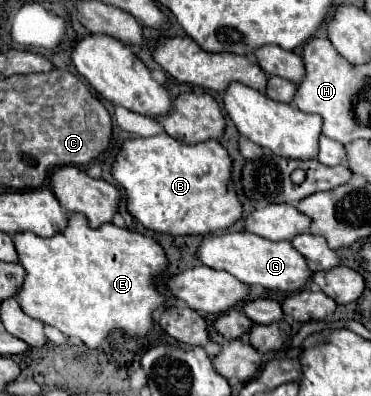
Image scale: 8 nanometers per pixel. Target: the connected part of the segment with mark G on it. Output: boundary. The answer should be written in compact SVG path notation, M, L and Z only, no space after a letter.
M246 231L204 237L198 245L196 257L206 267L226 271L246 285L262 285L264 289L300 291L300 289L304 289L306 281L310 281L310 277L312 277L312 273L306 269L306 261L302 261L302 255L288 241L272 243L268 239L254 237Z

